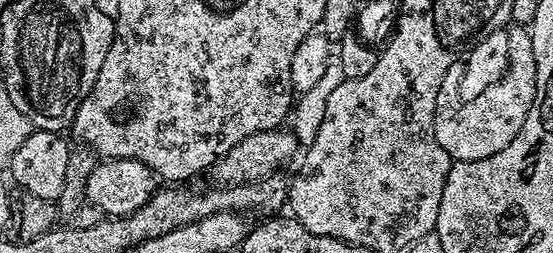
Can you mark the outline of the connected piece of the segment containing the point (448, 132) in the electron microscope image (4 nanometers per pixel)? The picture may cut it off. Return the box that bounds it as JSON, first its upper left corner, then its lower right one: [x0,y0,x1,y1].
[435,27,537,161]

